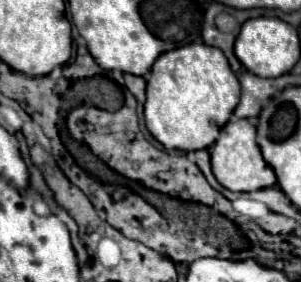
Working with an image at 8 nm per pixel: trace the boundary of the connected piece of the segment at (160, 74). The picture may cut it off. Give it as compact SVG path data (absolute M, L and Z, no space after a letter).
M191 43L173 51L163 53L155 65L151 67L147 79L147 101L145 101L145 125L149 133L165 147L165 149L181 149L181 151L199 151L207 149L217 141L219 129L229 121L233 109L239 103L239 81L233 75L225 55L217 47L209 47L203 43Z

